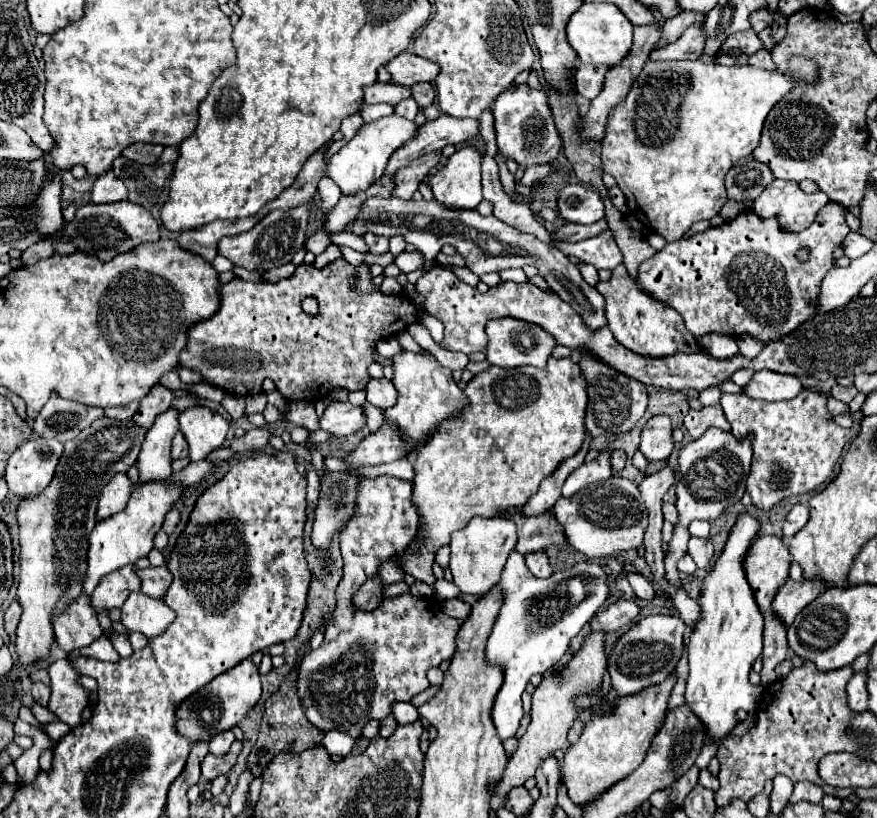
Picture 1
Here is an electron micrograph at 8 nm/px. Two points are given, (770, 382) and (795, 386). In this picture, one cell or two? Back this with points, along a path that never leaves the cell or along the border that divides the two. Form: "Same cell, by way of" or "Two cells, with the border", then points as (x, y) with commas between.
Same cell, by way of (780, 390)

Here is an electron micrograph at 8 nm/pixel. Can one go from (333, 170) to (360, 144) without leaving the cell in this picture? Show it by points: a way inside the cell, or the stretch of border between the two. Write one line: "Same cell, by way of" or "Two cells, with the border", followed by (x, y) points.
Same cell, by way of (354, 149)

